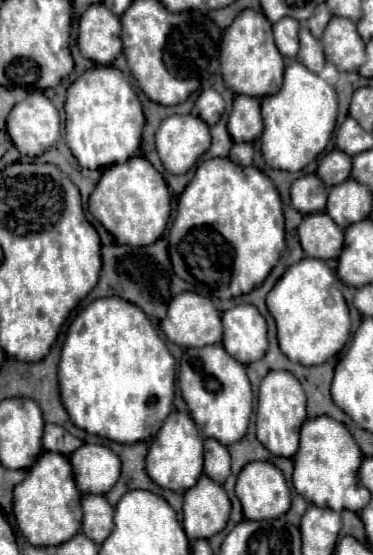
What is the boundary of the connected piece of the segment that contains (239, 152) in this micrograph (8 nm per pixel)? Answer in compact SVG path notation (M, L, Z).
M234 143L228 157L238 165L252 165L252 155L254 155L254 149L250 143Z

